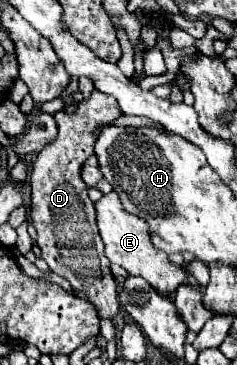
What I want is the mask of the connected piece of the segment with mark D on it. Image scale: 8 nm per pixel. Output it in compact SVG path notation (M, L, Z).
M94 91L90 99L82 101L74 115L66 115L64 111L54 113L58 137L38 153L30 173L32 197L28 219L36 229L36 243L42 249L42 259L54 273L64 277L76 293L86 295L100 319L114 319L120 311L118 285L104 255L104 245L96 227L96 209L88 197L88 185L82 181L82 165L94 153L96 129L118 119L120 113L116 99L100 91Z

